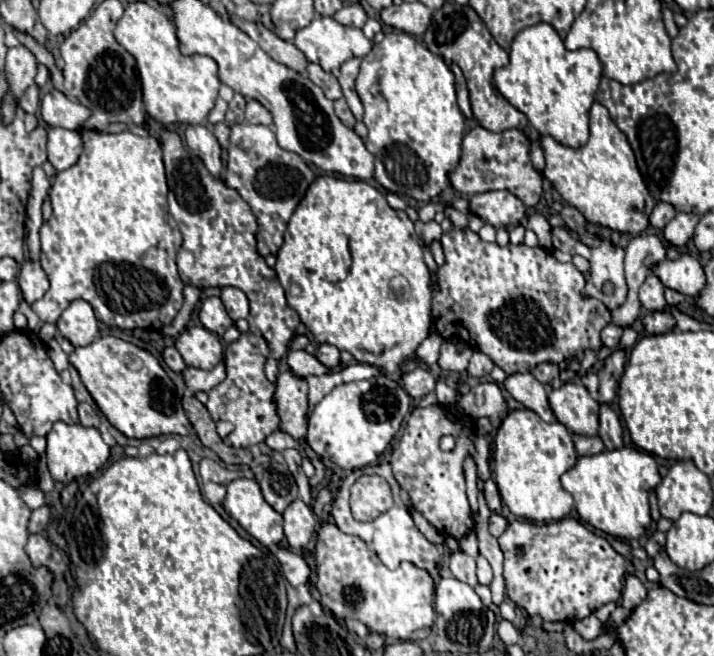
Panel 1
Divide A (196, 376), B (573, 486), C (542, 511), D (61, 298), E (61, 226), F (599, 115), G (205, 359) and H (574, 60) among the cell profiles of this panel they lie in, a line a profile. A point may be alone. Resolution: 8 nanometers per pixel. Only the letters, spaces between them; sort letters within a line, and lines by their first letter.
A
B
C
D E
F
G
H

